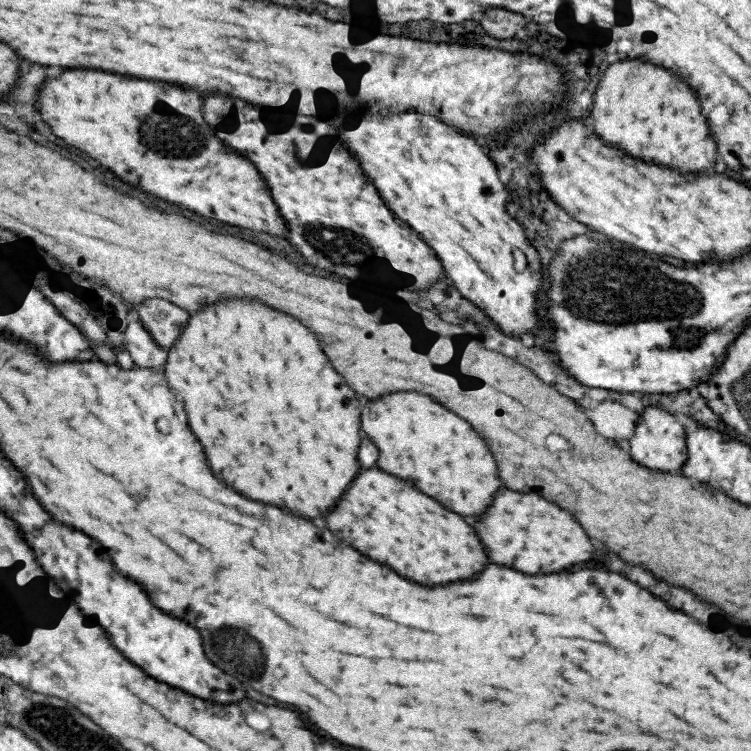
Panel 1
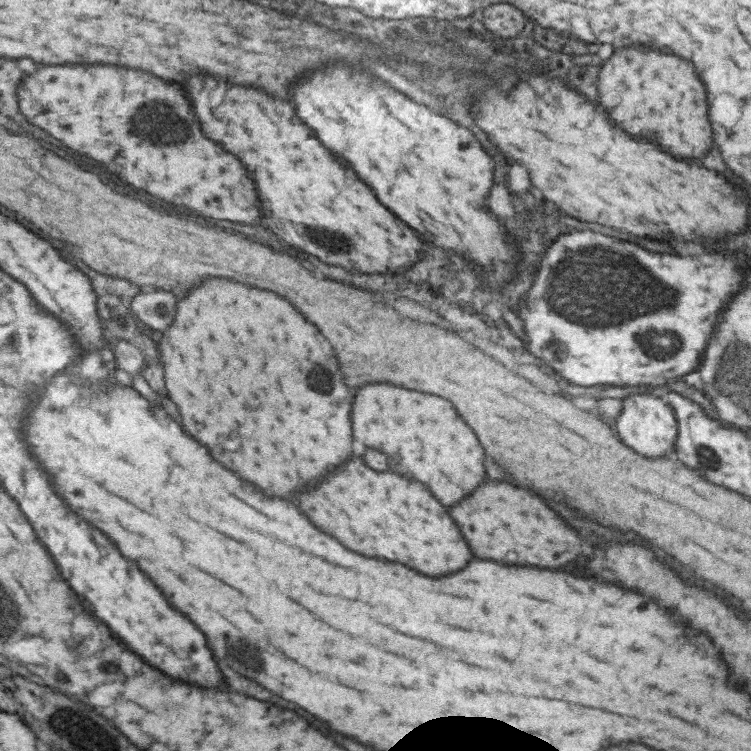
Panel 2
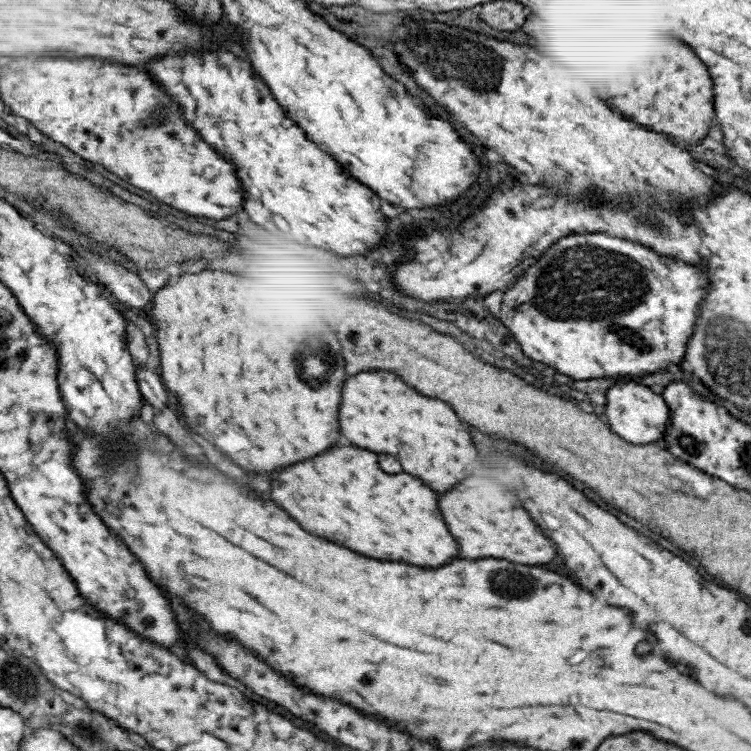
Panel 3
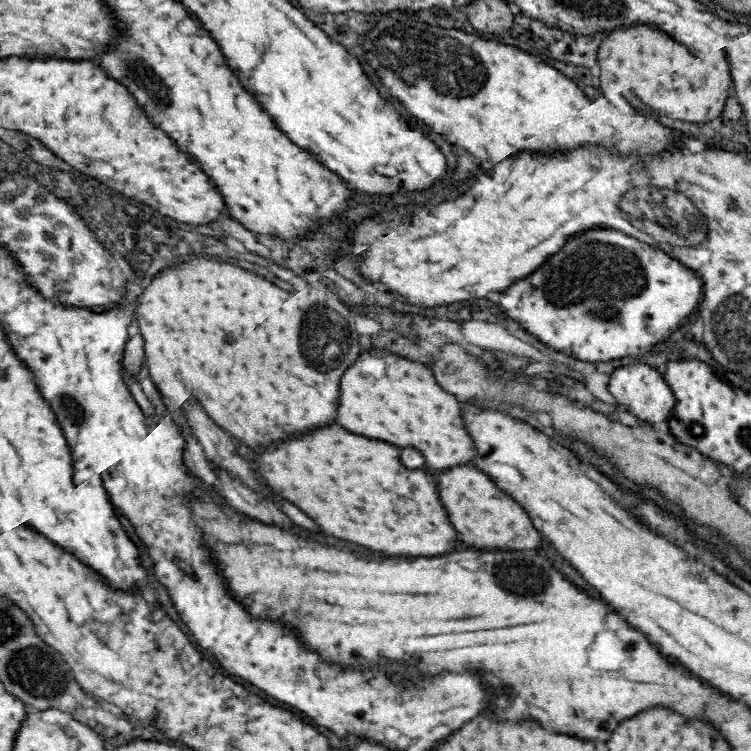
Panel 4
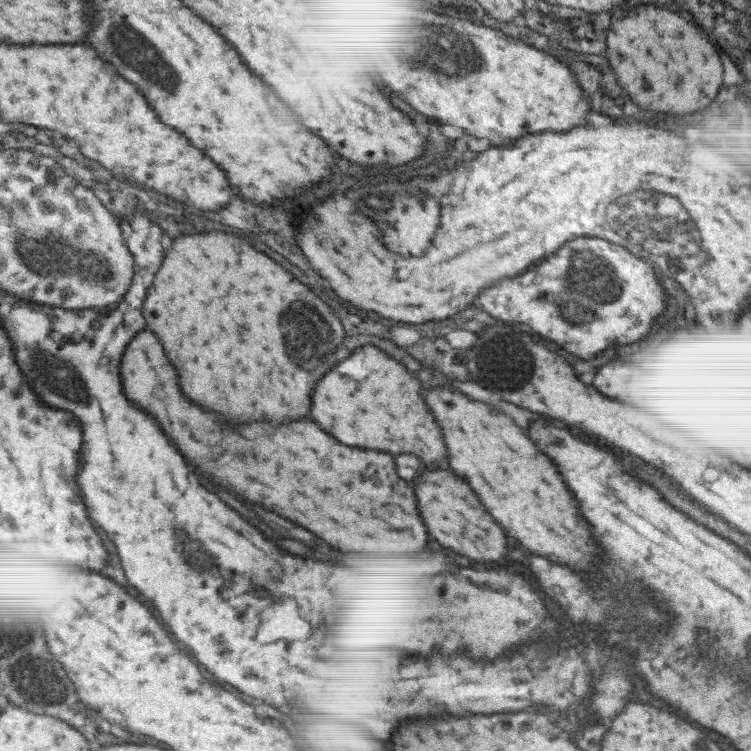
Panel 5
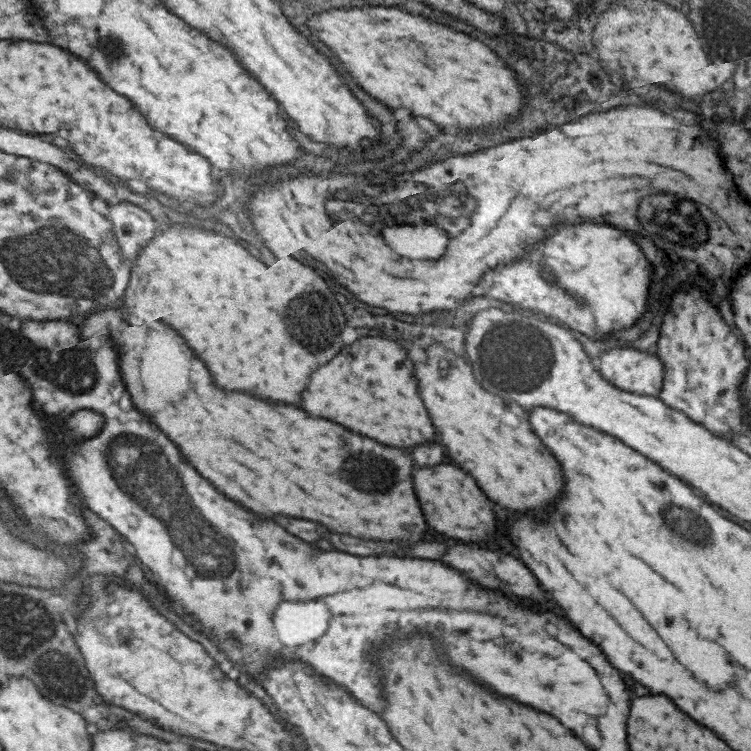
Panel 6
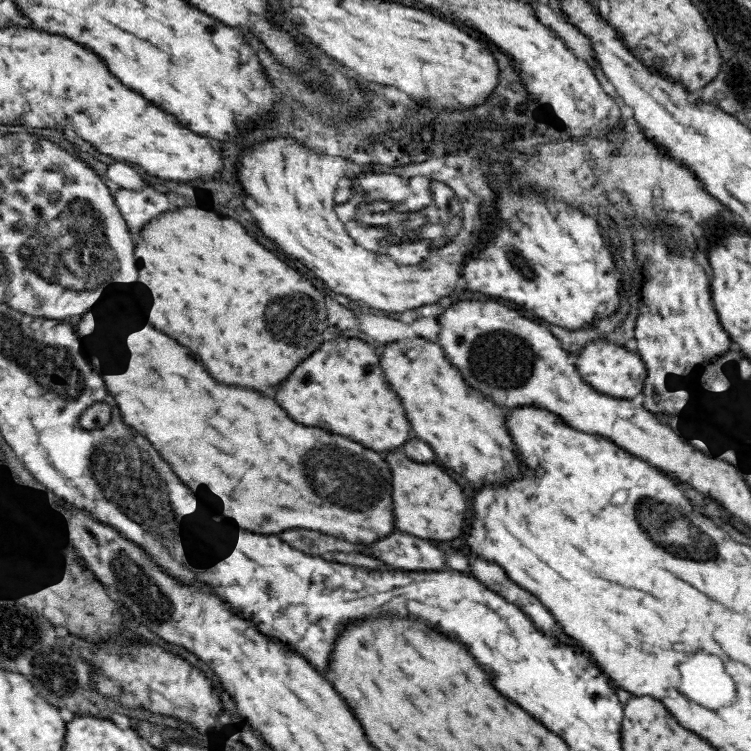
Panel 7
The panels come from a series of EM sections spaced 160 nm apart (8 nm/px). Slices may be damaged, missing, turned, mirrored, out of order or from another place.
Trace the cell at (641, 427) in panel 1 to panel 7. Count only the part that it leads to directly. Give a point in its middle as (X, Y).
(609, 370)

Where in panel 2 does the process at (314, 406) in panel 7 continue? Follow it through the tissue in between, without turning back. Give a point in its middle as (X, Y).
(420, 430)

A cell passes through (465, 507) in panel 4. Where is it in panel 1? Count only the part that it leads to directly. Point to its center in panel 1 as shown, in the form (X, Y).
(521, 531)

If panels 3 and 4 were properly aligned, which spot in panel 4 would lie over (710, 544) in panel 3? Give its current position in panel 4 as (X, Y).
(722, 536)

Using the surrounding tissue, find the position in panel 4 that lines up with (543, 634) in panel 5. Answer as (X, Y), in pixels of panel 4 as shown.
(555, 626)

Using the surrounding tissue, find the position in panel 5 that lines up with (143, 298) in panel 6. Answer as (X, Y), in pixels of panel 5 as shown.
(155, 293)

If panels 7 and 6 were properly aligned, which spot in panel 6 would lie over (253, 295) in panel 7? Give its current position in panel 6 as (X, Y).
(265, 290)

